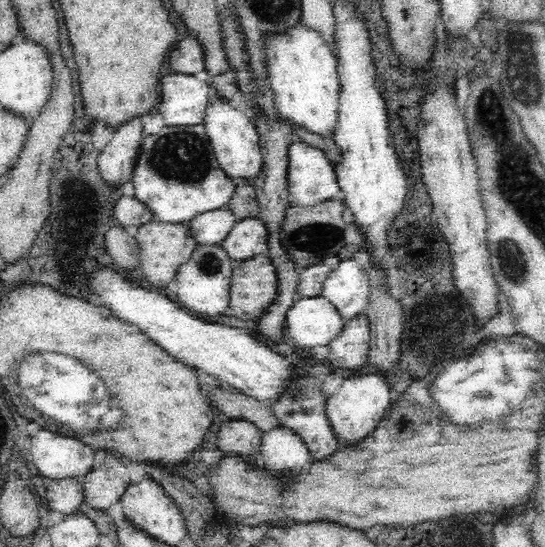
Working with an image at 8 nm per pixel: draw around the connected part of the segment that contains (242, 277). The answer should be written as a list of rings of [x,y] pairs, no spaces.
[[[267,254],[235,262],[230,282],[229,313],[243,321],[261,319],[275,301],[279,289],[279,276]]]

